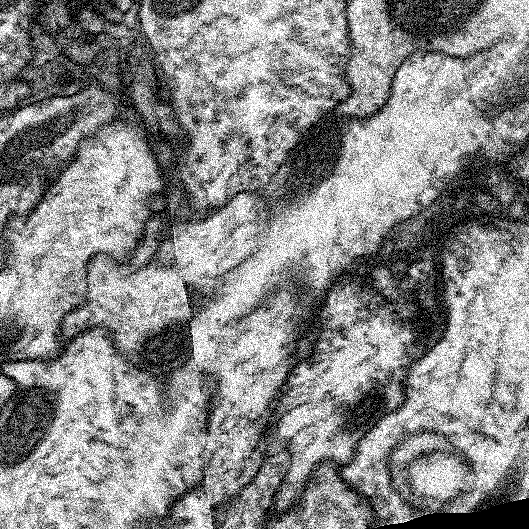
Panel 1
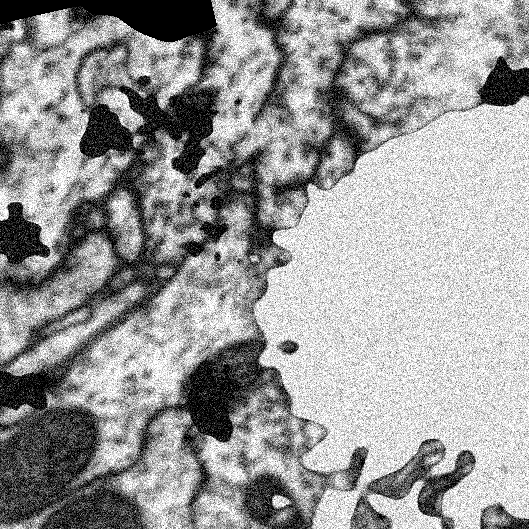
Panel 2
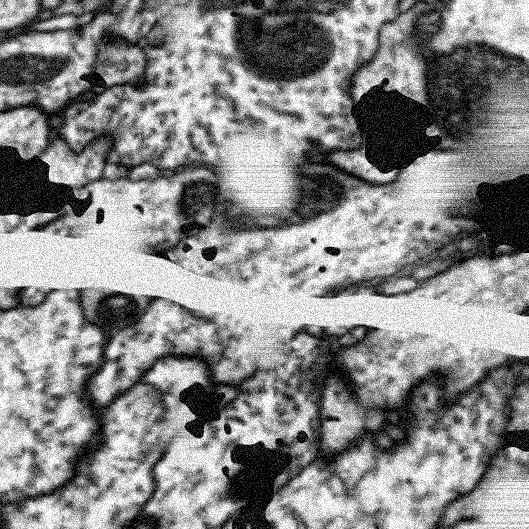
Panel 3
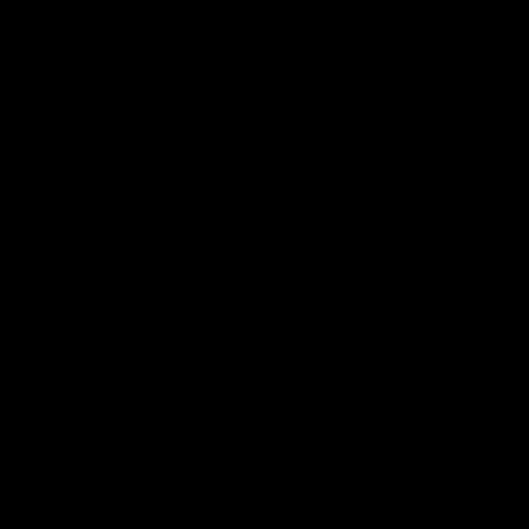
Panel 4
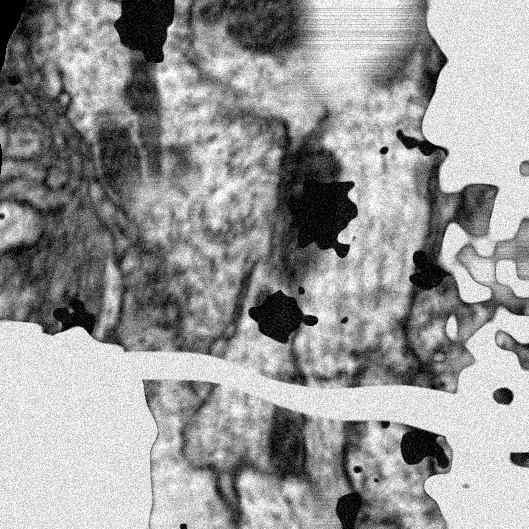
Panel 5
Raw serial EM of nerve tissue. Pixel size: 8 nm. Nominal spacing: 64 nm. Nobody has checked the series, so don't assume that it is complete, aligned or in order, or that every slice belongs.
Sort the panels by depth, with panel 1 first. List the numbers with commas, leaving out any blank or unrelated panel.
1, 5, 2, 3

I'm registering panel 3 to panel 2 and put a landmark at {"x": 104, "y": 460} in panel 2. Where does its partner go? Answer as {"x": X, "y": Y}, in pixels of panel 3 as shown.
{"x": 443, "y": 158}

